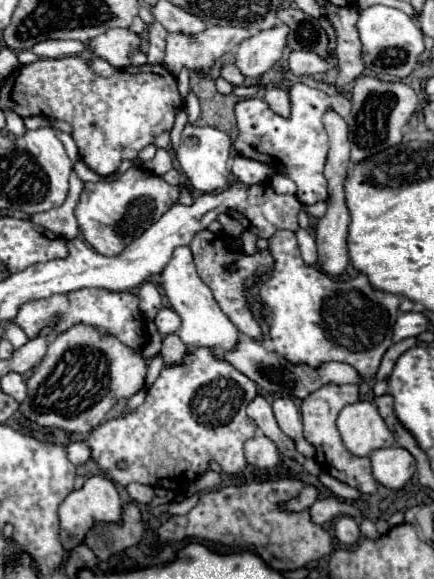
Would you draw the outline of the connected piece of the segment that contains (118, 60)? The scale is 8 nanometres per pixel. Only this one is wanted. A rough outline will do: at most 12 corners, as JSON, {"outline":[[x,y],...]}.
{"outline":[[110,28],[90,44],[94,58],[126,68],[140,48],[140,36]]}

